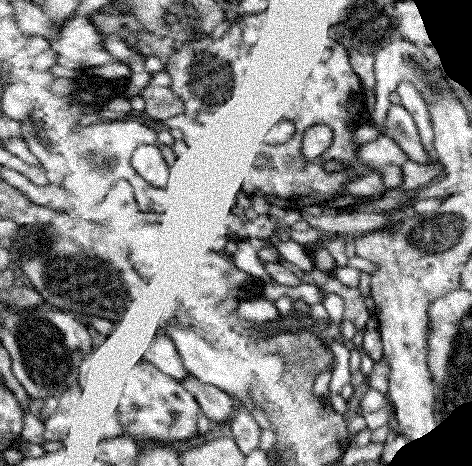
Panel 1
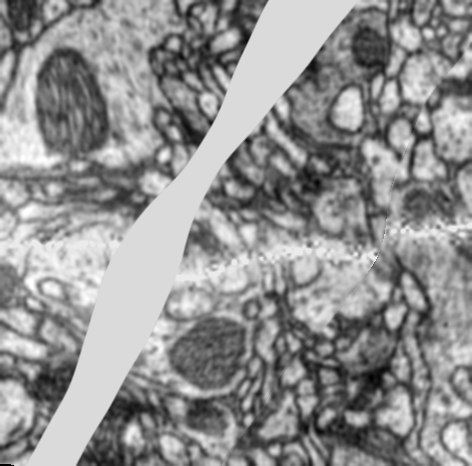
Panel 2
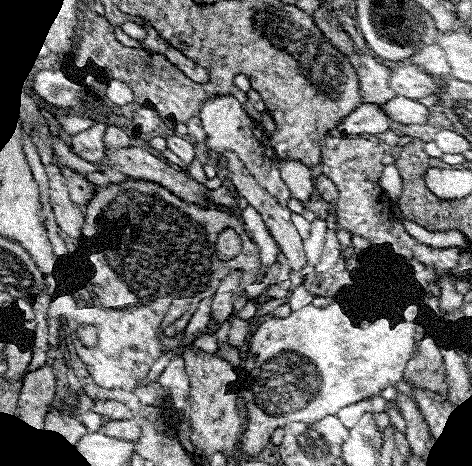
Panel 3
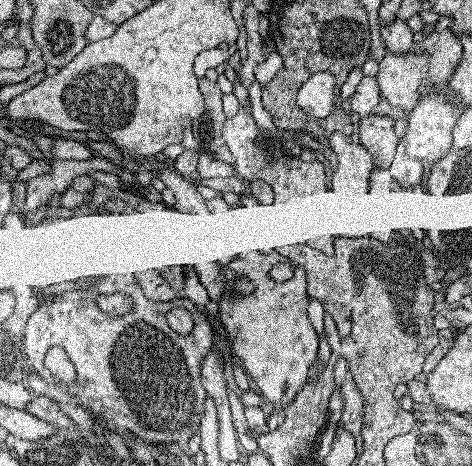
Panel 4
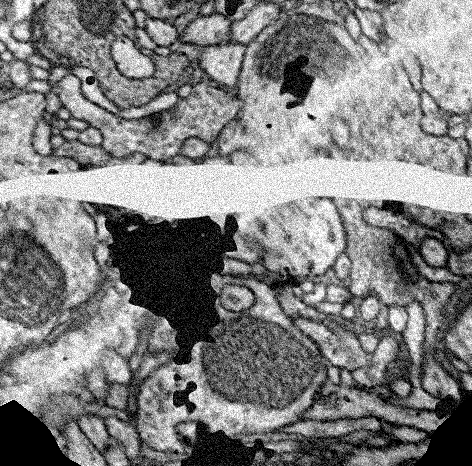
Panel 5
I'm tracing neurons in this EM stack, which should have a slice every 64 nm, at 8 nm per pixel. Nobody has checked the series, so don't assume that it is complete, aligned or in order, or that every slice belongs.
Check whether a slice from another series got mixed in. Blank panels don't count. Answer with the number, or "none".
none

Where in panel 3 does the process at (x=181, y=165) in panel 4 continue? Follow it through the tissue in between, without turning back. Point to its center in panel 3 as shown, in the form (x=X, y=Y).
(x=280, y=289)

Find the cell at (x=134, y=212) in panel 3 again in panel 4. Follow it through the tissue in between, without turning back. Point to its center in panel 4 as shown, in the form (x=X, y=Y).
(x=142, y=375)

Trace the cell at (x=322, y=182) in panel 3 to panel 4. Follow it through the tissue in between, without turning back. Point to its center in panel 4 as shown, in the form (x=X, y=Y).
(x=263, y=192)

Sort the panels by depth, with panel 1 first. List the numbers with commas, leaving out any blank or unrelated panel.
1, 2, 4, 5, 3

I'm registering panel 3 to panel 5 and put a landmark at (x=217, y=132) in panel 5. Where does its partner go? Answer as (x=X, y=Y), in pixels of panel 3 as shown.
(x=326, y=164)

